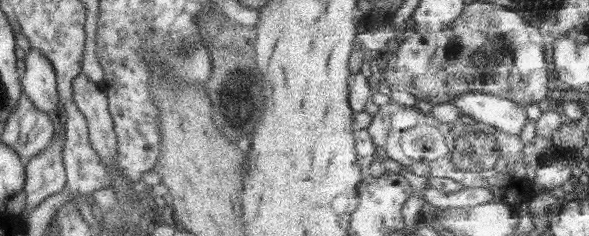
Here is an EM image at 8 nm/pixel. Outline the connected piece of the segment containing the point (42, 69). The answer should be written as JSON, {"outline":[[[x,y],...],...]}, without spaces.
{"outline":[[[35,48],[24,55],[24,73],[20,79],[22,92],[27,99],[45,113],[53,111],[58,103],[56,77],[50,61]]]}

